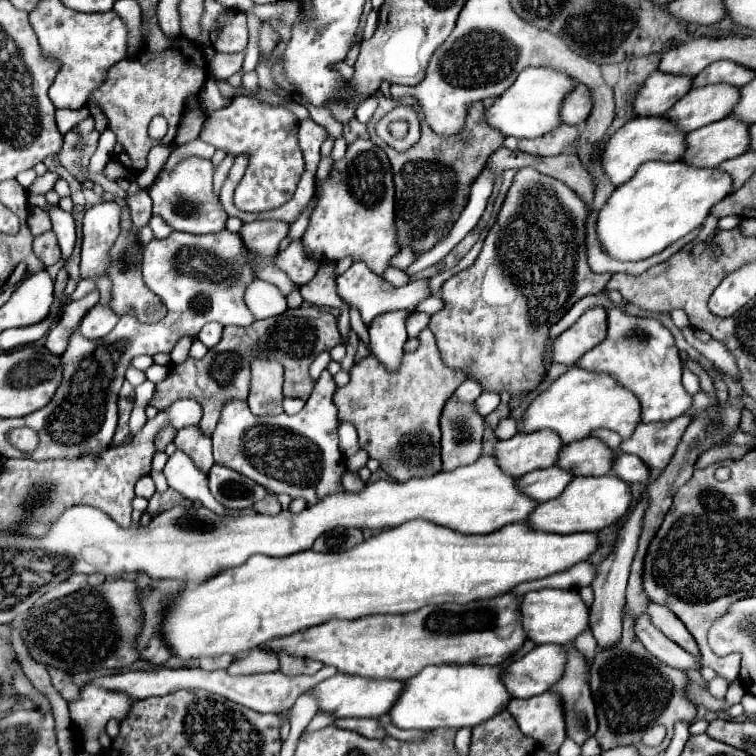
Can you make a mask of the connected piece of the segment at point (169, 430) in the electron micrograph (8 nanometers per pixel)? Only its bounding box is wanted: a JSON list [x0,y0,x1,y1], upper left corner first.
[155,426,175,451]

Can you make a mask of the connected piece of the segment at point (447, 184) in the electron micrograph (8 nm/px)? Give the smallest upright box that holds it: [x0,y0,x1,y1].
[369,90,505,252]

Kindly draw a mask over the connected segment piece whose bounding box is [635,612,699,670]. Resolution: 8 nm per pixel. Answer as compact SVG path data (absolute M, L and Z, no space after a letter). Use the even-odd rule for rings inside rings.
M643 612L637 616L637 626L635 626L635 634L637 638L643 642L643 646L661 662L679 668L679 670L691 670L691 668L699 668L697 660L685 652L681 646L677 646L675 642L671 642L665 634L661 634L651 622L649 616Z

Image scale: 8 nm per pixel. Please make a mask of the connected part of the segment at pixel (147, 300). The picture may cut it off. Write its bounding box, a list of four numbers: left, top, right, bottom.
[107,226,167,322]

